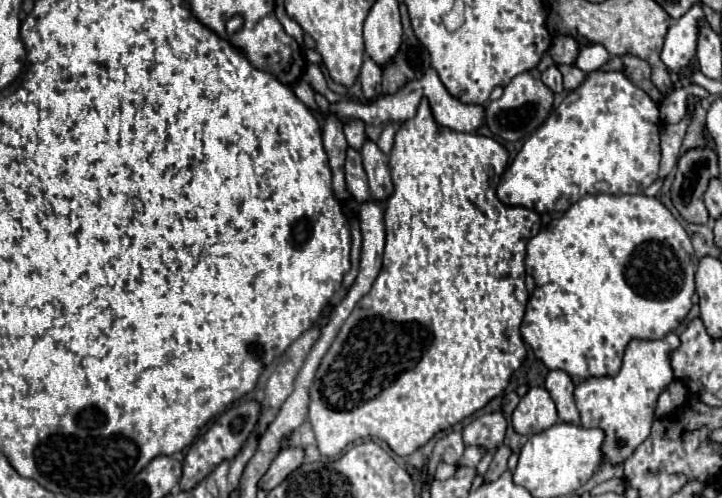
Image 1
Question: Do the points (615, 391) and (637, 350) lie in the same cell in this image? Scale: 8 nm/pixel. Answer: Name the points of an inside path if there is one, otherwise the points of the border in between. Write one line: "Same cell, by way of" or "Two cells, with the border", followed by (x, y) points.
Same cell, by way of (628, 370)

